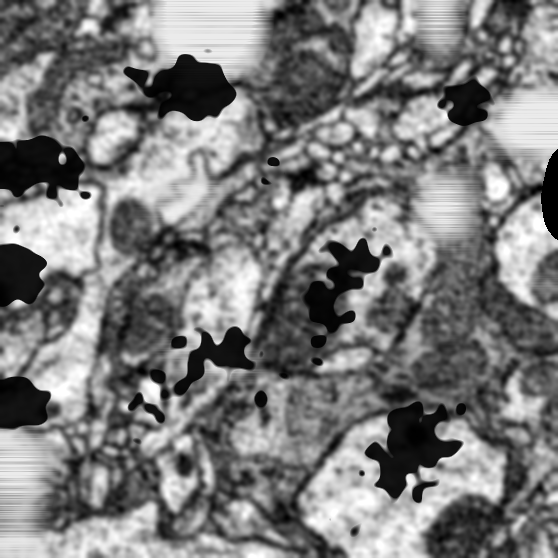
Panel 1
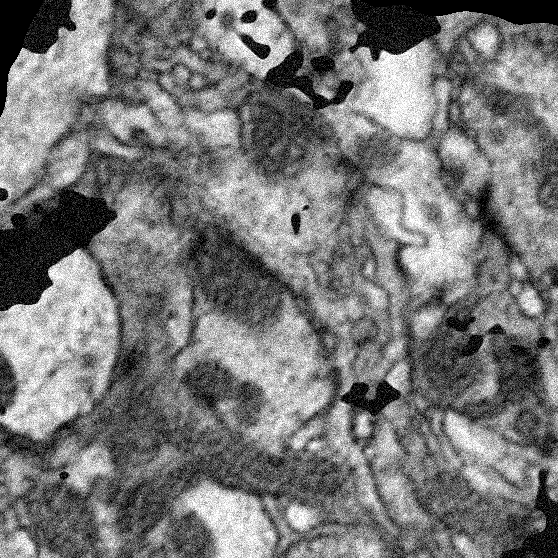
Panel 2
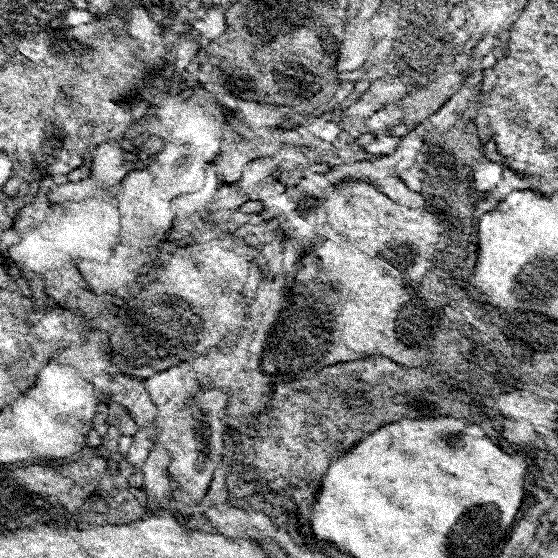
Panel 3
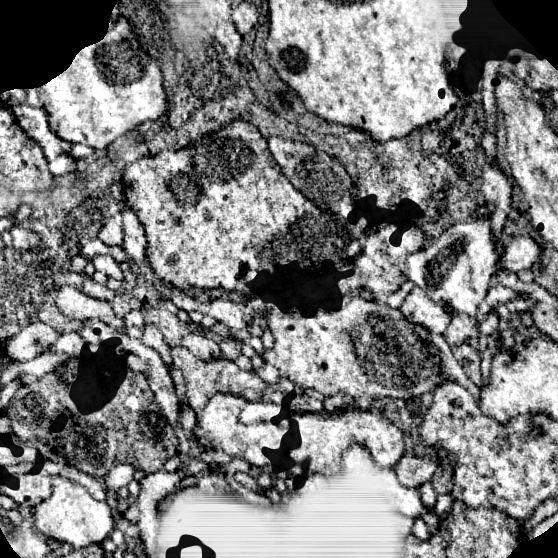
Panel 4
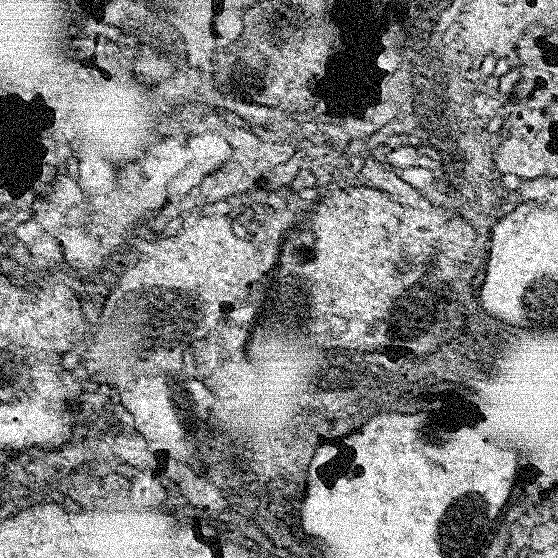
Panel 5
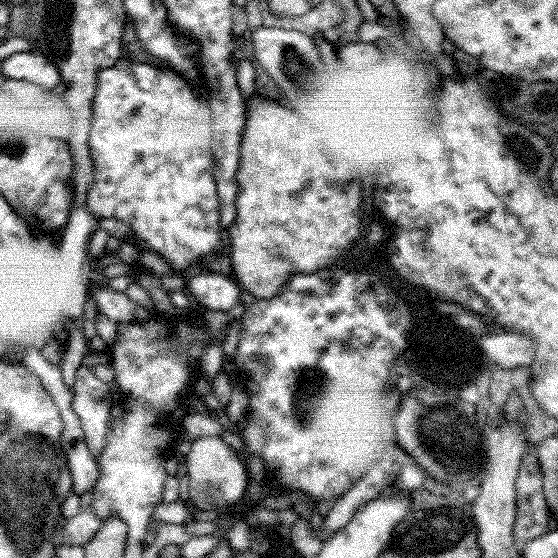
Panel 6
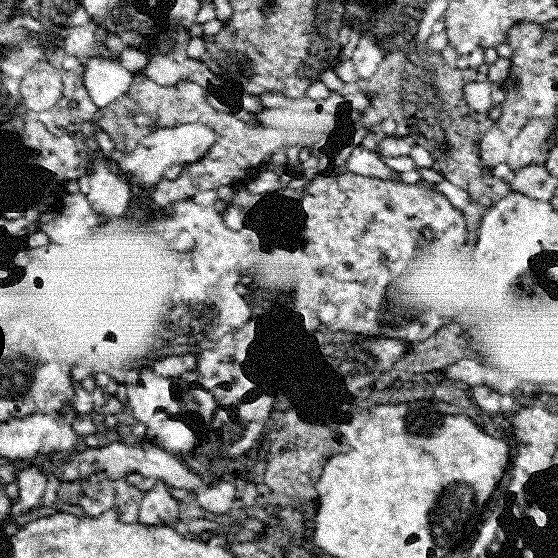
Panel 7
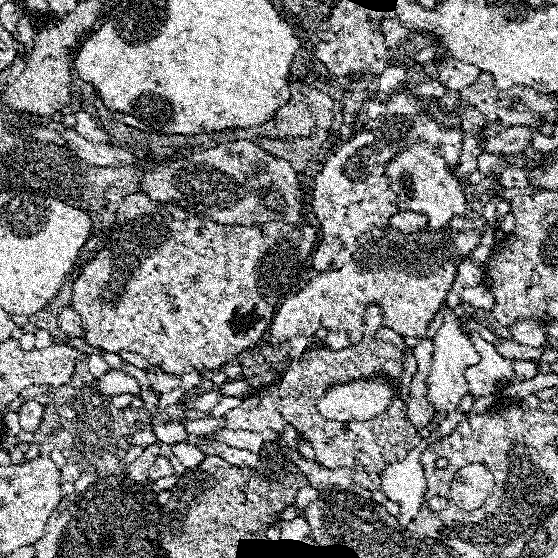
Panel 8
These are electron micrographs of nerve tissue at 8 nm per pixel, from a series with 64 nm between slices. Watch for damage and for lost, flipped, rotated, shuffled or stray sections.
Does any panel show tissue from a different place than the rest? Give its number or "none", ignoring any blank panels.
6

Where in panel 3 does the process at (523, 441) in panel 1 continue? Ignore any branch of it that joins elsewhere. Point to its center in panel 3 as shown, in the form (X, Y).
(515, 432)

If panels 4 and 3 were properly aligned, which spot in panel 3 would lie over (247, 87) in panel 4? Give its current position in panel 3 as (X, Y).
(460, 386)

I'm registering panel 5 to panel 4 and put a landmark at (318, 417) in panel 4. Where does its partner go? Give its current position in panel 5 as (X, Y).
(148, 221)

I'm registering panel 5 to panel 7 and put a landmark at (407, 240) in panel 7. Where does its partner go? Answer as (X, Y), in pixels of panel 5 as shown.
(418, 252)

